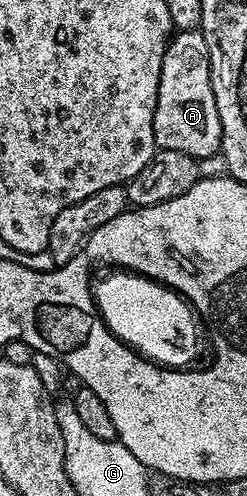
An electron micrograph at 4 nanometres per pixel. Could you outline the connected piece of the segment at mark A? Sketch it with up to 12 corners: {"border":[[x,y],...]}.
{"border":[[207,41],[165,48],[153,128],[162,151],[220,152]]}

